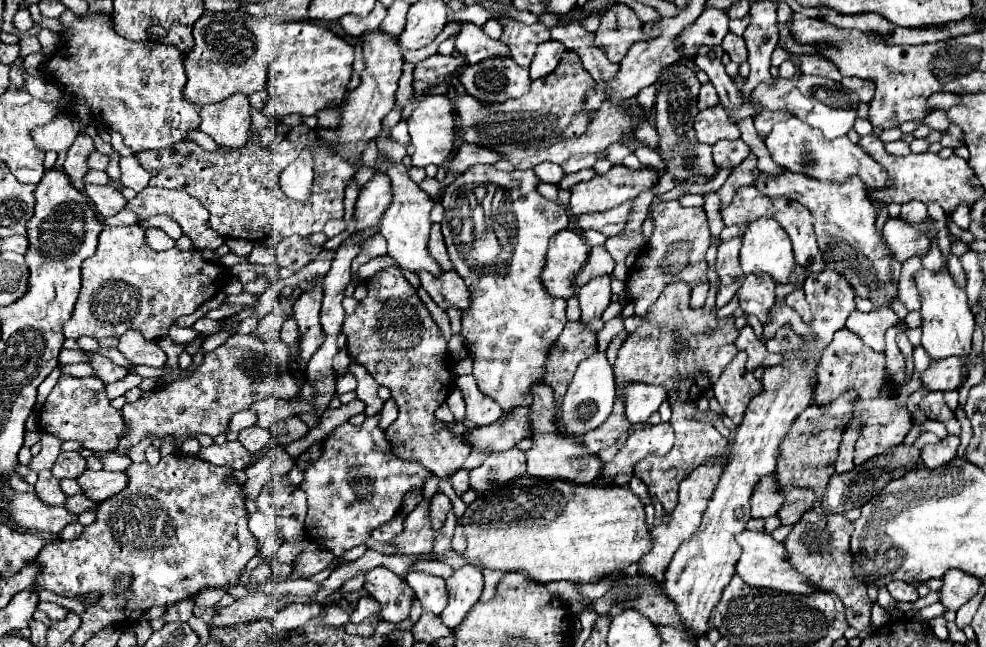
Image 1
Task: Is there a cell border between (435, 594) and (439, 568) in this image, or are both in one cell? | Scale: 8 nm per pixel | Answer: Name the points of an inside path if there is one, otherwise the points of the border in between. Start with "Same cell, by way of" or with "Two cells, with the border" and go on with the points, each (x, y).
Two cells, with the border (409, 573), (414, 571), (426, 572), (427, 574), (433, 574), (433, 576), (439, 576), (439, 578), (444, 578), (445, 581)

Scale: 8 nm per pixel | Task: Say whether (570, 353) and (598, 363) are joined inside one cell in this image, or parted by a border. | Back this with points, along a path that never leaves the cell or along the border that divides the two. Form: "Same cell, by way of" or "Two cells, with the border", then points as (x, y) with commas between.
Two cells, with the border (560, 403), (567, 392), (570, 382), (573, 380), (578, 364), (582, 360), (588, 359), (588, 356), (595, 354), (597, 350)

